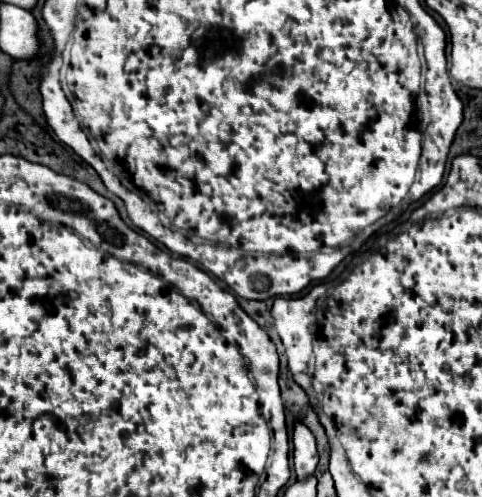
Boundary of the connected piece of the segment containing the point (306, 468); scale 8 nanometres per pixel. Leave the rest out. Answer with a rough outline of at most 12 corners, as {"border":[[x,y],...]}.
{"border":[[301,422],[293,430],[293,456],[299,480],[315,474],[315,438]]}

